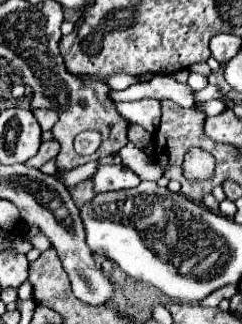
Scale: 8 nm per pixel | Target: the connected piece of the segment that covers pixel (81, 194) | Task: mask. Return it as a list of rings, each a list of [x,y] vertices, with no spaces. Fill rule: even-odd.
[[[83,181],[83,183],[79,183],[79,185],[67,187],[67,191],[69,191],[69,195],[73,197],[73,201],[75,201],[77,207],[83,207],[83,203],[89,201],[89,199],[93,199],[93,195],[95,195],[89,181]]]

